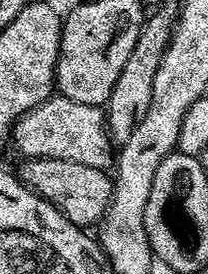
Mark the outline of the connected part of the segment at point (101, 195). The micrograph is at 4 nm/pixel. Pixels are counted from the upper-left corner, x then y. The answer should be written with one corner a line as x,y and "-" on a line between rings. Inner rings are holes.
41,158
40,160
22,161
23,165
17,168
17,175
27,187
34,190
38,196
43,196
51,203
55,204
61,214
65,214
65,218
69,218
69,222
80,226
98,225
103,219
105,210
111,201
112,177
108,175
102,168
94,168
93,166
81,166
81,162
65,162
64,160
54,160
53,158

